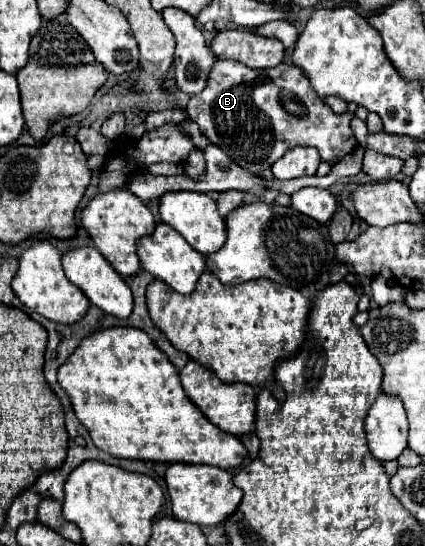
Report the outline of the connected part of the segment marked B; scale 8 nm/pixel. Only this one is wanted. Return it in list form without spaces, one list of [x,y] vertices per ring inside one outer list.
[[[217,60],[207,76],[207,86],[199,94],[191,96],[187,114],[215,146],[253,174],[261,174],[295,144],[315,146],[321,158],[331,164],[349,154],[357,144],[349,128],[353,114],[335,114],[325,106],[309,86],[305,72],[295,64],[253,70],[239,62]]]

